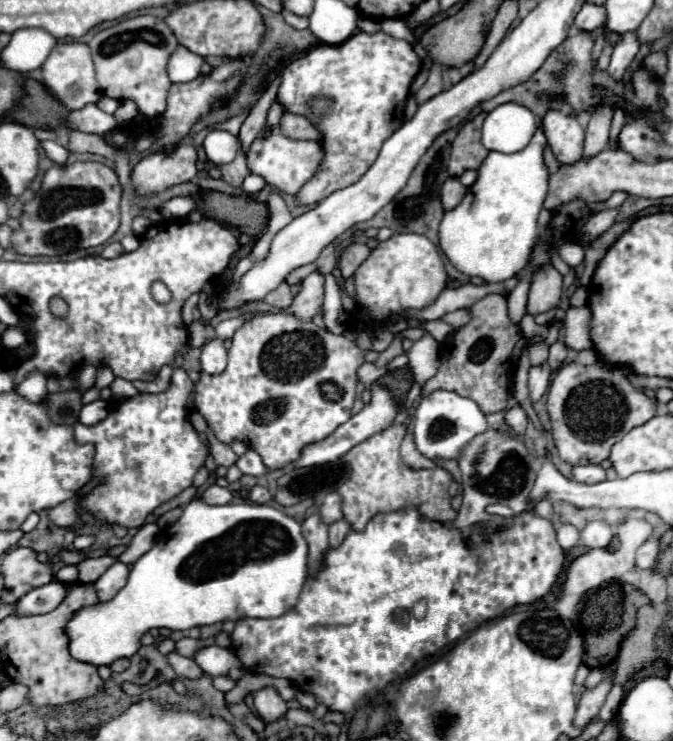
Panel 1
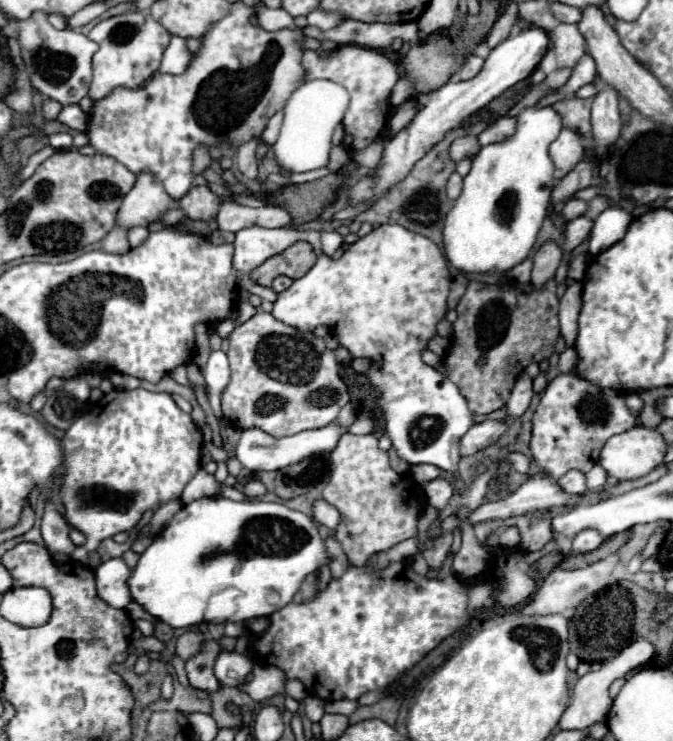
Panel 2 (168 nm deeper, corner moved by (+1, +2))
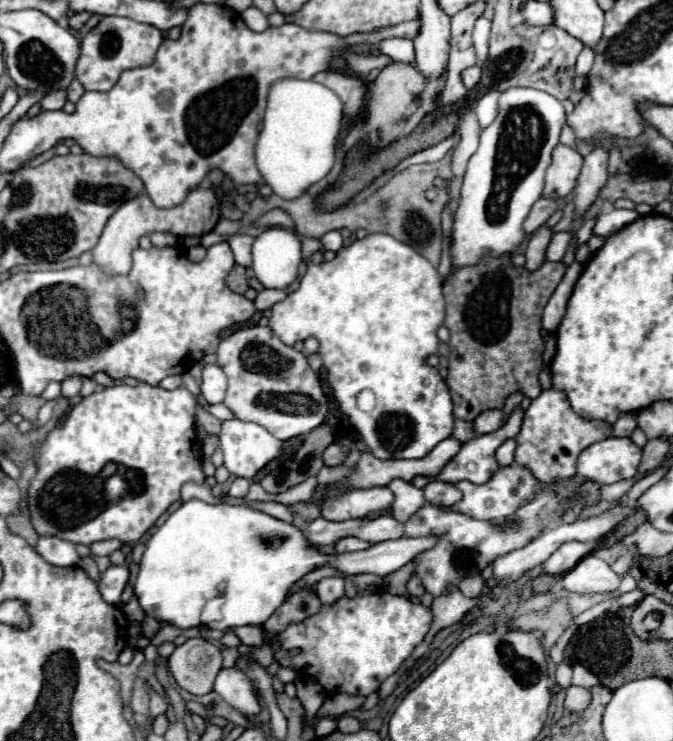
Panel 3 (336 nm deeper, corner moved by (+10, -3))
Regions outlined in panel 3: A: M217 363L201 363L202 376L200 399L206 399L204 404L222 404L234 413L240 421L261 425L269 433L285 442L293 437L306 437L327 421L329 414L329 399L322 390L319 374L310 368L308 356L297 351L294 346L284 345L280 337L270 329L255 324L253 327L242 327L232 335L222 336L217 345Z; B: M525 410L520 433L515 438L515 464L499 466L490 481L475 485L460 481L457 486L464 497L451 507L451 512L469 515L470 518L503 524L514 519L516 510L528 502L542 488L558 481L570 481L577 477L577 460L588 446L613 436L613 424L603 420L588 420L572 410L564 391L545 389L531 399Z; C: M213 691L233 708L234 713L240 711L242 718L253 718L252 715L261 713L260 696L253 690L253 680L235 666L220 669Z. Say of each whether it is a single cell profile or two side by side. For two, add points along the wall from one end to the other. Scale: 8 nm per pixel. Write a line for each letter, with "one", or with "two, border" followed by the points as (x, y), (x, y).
A: two, border (216, 363), (226, 377), (223, 402)
B: two, border (515, 464), (523, 466), (544, 486)
C: one

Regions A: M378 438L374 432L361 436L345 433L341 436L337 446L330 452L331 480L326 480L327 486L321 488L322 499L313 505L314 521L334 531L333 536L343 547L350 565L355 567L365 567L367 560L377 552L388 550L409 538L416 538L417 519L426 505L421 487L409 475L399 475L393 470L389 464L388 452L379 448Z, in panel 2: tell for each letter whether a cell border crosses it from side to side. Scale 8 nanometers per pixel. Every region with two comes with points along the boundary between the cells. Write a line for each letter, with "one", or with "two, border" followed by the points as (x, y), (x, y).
A: two, border (321, 499), (326, 500), (339, 512), (339, 521), (334, 530)

